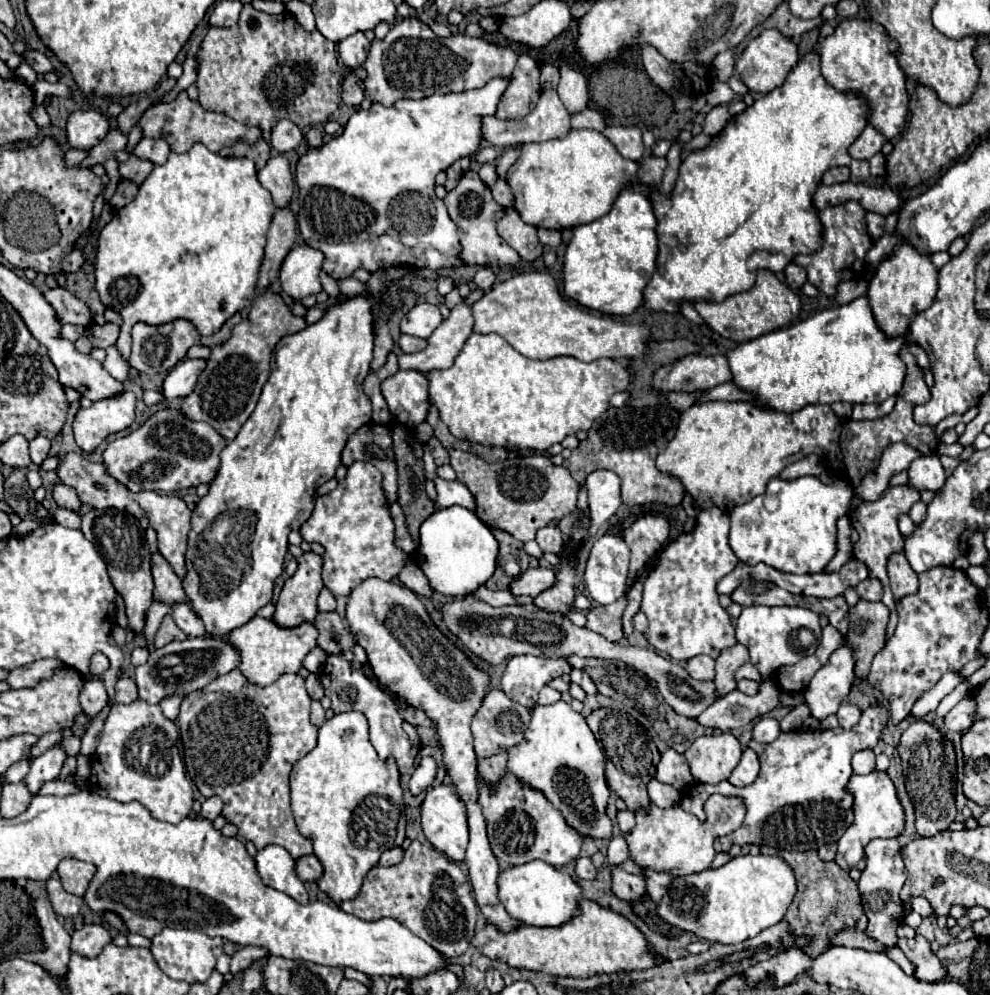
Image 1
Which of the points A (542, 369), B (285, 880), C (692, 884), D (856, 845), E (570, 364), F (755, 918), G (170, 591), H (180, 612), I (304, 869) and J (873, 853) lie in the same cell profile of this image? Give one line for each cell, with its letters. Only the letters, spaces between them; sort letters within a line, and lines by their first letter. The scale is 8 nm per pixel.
A E
B
C F
D
G
H
I
J

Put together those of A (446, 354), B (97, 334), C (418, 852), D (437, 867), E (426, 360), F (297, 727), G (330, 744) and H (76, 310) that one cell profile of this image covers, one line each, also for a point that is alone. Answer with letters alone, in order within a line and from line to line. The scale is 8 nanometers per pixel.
A E
B
C D
F
G
H

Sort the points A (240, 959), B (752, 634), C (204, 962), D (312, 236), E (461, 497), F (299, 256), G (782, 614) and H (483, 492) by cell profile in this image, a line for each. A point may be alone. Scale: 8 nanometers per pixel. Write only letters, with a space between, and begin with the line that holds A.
A
B G
C
D
E
F
H

